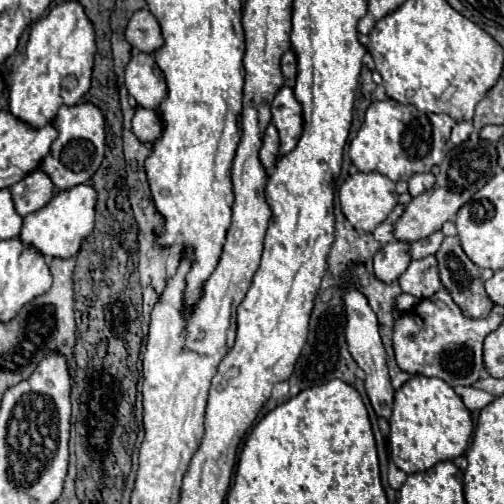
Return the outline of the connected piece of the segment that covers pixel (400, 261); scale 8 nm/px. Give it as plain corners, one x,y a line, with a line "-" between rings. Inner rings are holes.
390,242
382,246
374,256
374,272
384,282
396,280
410,264
410,244
408,242

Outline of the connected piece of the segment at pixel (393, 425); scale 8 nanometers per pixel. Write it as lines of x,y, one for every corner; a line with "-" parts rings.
416,374
394,394
390,418
392,460
406,474
428,470
442,460
454,460
466,452
472,428
470,412
452,386
440,378

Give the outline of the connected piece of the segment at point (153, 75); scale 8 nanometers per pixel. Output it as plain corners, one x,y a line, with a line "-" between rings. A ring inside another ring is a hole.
134,52
126,66
126,88
142,108
158,108
166,98
166,80
152,54

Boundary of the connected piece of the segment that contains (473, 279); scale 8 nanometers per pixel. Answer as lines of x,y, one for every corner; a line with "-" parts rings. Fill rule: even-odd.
446,236
446,238
444,238
440,250
436,252
436,260
438,260
438,270
440,270
440,282
442,282
442,286
448,290
448,294
452,296
452,300
458,304
458,308
462,310
462,314
464,314
466,318
486,318
486,316
492,312
492,308
496,306
496,304
488,298
488,294
486,294
486,290
484,290
484,282
486,282
486,278
490,278
490,270
486,272
484,268
476,266
476,264
464,254
458,236

